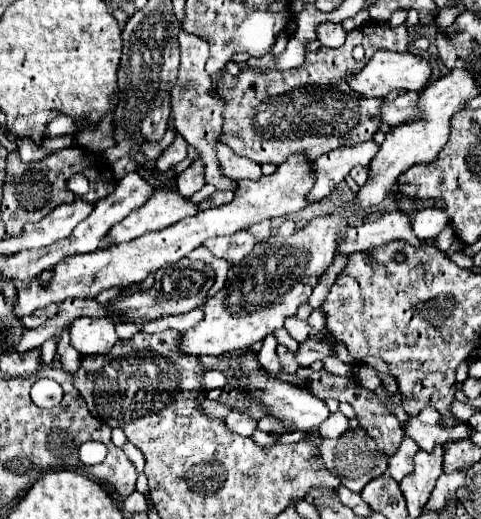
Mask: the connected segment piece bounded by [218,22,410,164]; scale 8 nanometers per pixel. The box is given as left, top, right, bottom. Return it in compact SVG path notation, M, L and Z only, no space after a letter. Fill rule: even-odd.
M364 24L356 30L352 30L346 38L346 44L342 48L318 48L316 52L310 52L302 66L284 70L284 72L250 72L242 70L238 76L224 74L218 82L218 96L226 102L224 106L224 124L222 134L218 136L220 142L230 144L234 152L240 156L246 156L258 164L282 164L292 154L306 154L308 160L318 158L324 152L330 152L340 146L352 146L358 142L372 140L374 132L380 124L380 104L382 100L366 100L360 94L352 92L346 84L346 74L360 70L378 48L392 50L392 52L406 52L410 46L410 34L406 30L406 24L402 26L386 26L386 24ZM362 44L366 50L366 56L362 60L354 60L352 48Z

